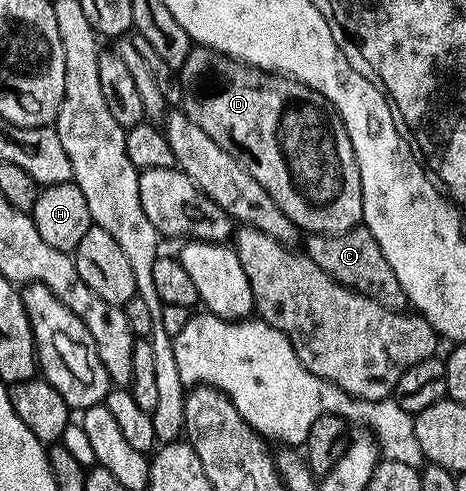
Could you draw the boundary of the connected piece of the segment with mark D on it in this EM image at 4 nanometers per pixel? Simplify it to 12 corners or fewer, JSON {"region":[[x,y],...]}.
{"region":[[204,46],[185,115],[302,233],[362,223],[326,96]]}

